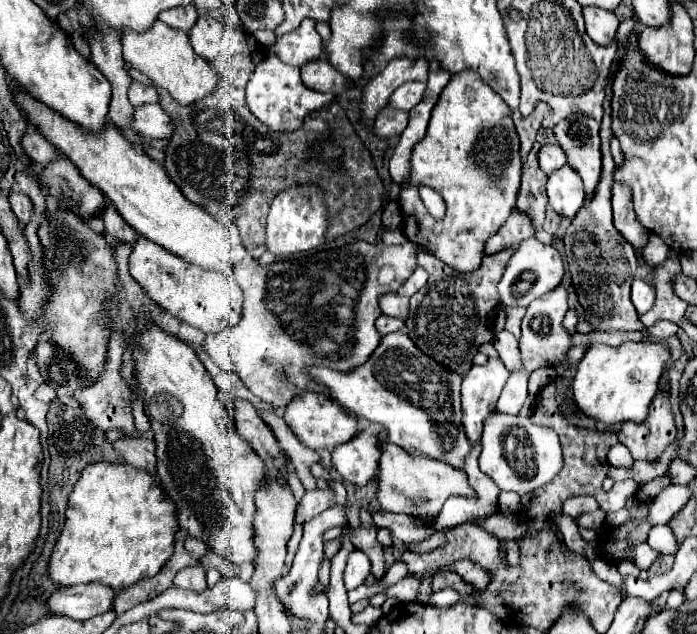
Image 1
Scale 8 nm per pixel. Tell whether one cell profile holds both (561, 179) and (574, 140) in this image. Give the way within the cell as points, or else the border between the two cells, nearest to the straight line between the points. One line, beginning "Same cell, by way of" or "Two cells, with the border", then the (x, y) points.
Two cells, with the border (567, 163), (574, 170), (576, 170), (576, 172), (578, 172), (580, 178), (582, 179), (585, 192), (585, 201)

